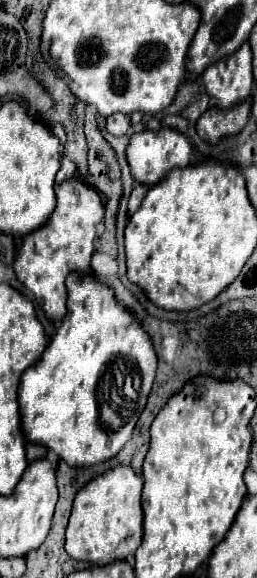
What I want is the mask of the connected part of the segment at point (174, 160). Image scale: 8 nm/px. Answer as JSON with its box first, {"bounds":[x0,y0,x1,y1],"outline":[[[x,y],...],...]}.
{"bounds":[127,128,191,186],"outline":[[[171,128],[137,132],[131,136],[129,146],[127,146],[127,162],[131,166],[131,174],[137,182],[147,184],[147,186],[157,184],[173,168],[185,168],[189,160],[191,160],[191,144],[187,136]]]}

